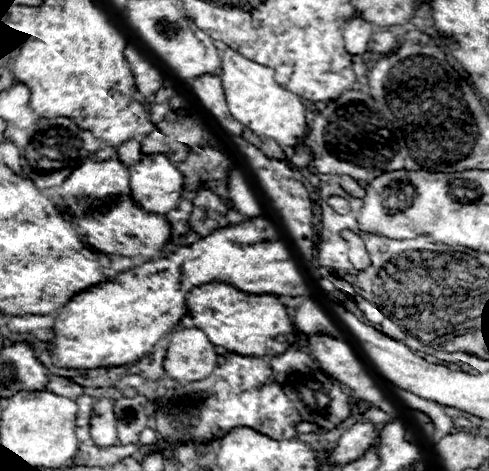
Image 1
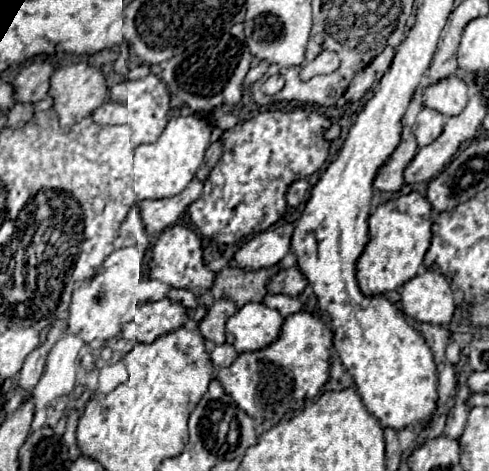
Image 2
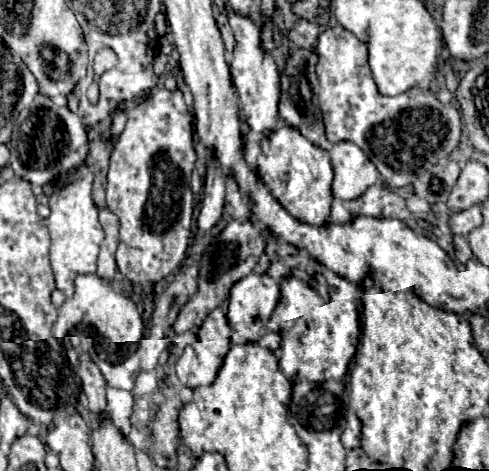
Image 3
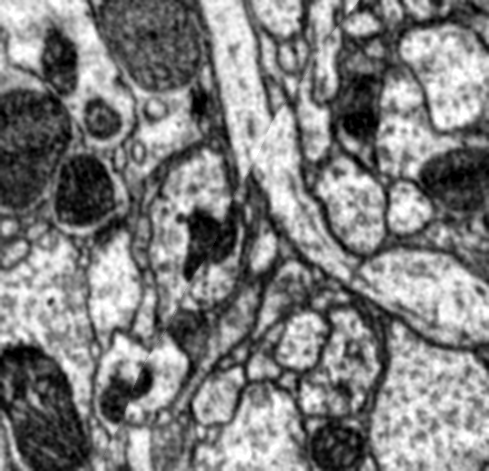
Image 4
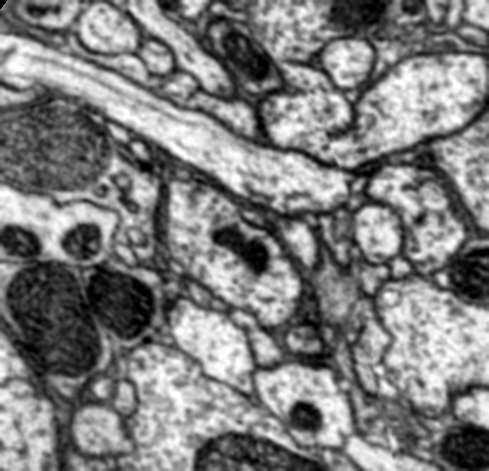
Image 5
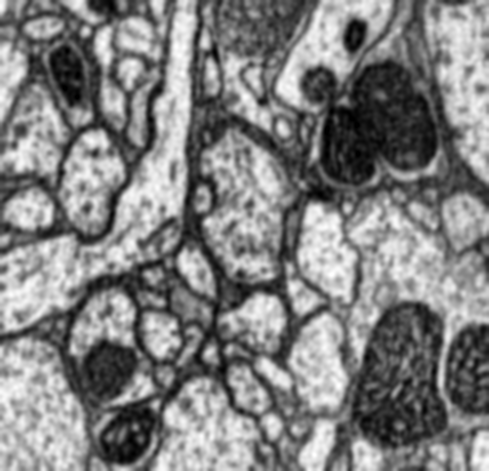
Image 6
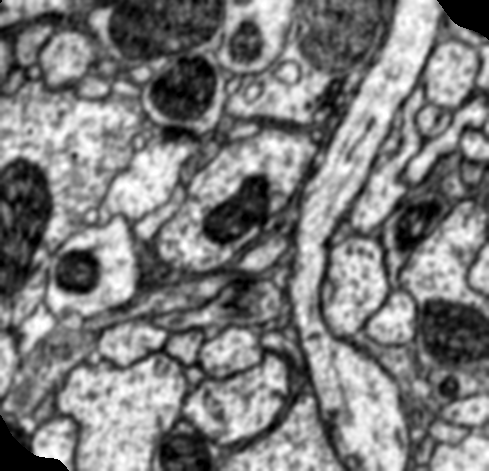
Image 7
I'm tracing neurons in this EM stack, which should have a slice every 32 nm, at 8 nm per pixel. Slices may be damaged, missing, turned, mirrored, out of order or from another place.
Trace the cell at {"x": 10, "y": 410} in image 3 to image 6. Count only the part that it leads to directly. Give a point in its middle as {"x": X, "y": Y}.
{"x": 438, "y": 451}

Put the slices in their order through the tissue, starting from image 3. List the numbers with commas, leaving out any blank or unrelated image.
3, 7, 4, 5, 1, 2, 6

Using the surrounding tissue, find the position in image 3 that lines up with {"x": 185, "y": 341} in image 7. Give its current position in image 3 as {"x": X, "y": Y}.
{"x": 210, "y": 326}

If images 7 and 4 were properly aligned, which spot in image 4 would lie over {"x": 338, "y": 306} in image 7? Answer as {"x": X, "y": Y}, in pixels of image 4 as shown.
{"x": 354, "y": 233}

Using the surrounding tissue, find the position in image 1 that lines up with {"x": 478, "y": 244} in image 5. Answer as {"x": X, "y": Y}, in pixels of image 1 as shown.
{"x": 49, "y": 181}

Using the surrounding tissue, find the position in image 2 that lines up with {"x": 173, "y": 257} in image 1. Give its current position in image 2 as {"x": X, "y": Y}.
{"x": 329, "y": 312}

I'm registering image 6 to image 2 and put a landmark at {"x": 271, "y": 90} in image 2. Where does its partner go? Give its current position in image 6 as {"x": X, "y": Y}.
{"x": 281, "y": 131}

